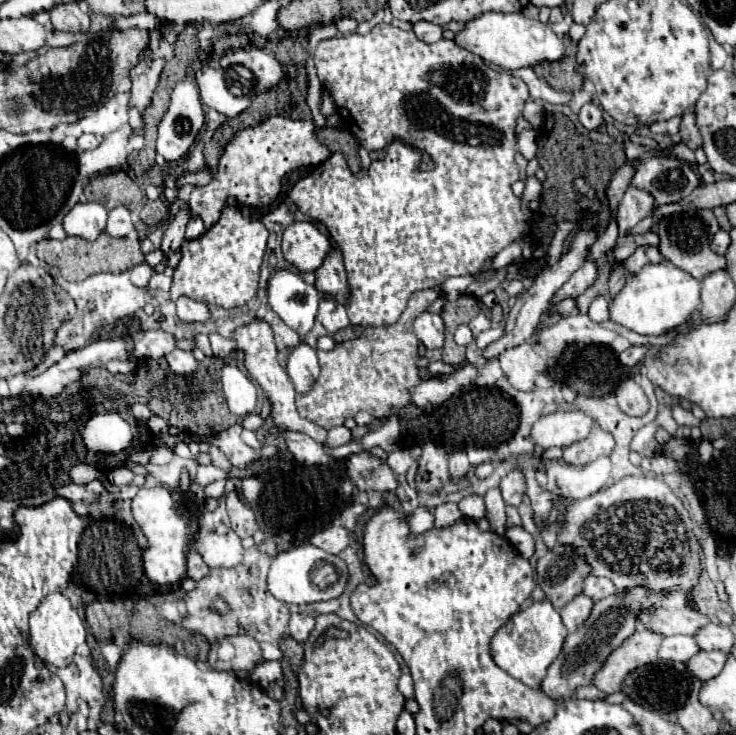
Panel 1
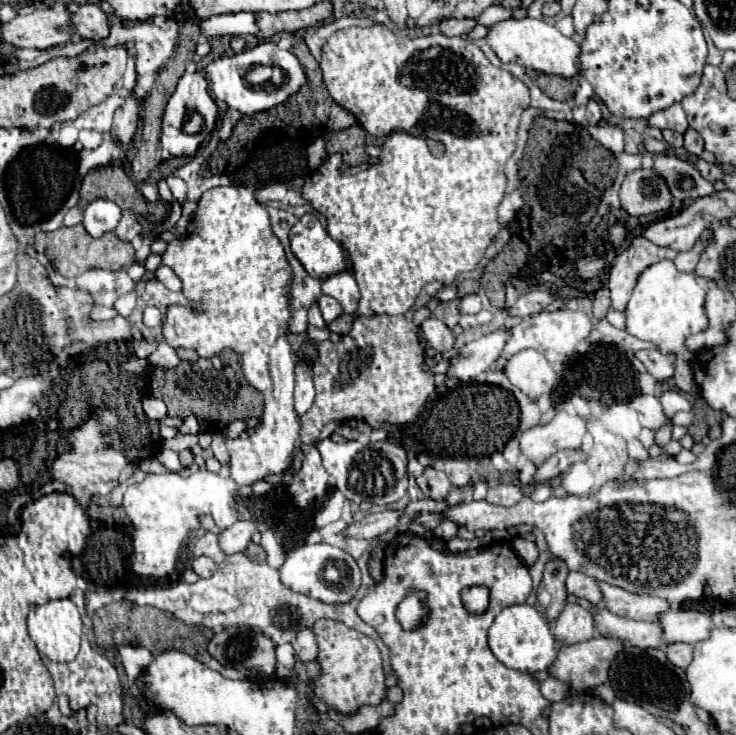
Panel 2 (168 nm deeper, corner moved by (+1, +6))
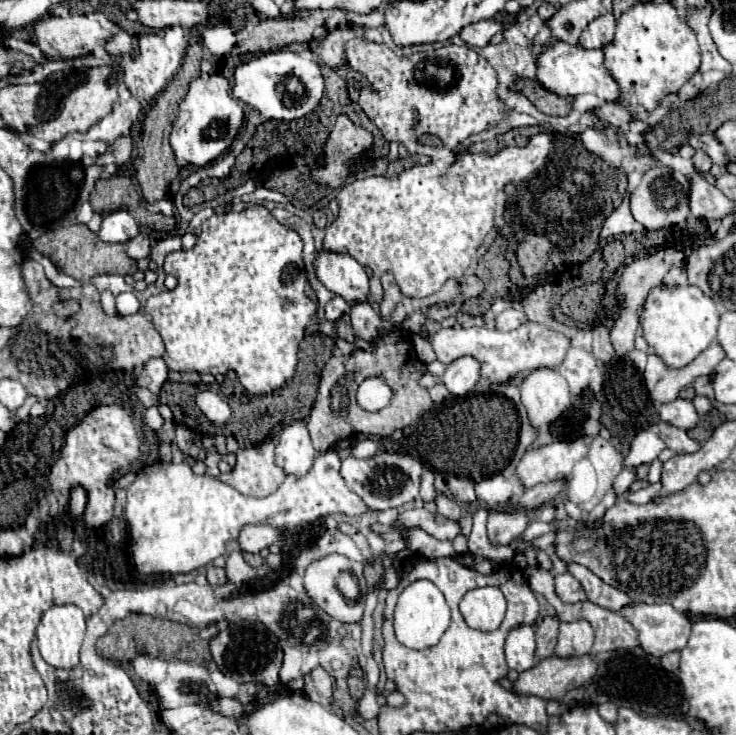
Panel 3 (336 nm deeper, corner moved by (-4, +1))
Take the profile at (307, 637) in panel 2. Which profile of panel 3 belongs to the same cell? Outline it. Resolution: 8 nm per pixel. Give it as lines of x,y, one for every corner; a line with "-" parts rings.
315,668
311,674
305,676
303,694
309,700
313,700
313,702
317,702
317,704
321,704
325,708
329,708
331,702
333,702
333,686
335,686
333,678
323,668

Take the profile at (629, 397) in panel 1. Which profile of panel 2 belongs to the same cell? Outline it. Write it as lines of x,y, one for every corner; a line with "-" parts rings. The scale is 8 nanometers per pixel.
636,395
628,405
630,405
630,409
634,409
638,413
642,427
658,431
664,423
670,423
670,419
662,411
660,401
652,395

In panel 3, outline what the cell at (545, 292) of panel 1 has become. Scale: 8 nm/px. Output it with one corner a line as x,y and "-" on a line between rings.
463,356
451,362
443,374
443,384
447,386
449,394
465,396
473,390
473,384
479,380
479,362
471,356

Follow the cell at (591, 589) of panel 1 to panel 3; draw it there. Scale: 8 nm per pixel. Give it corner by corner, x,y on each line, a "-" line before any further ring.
569,572
555,576
555,592
557,592
557,596
559,596
563,602
569,602
569,604
587,600
581,584
579,584

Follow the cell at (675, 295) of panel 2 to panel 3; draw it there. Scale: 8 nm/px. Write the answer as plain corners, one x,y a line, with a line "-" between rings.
685,284
681,288
657,286
645,300
645,312
641,316
643,338
653,352
673,368
687,366
703,350
711,346
719,328
719,310
715,302
705,296
697,286

